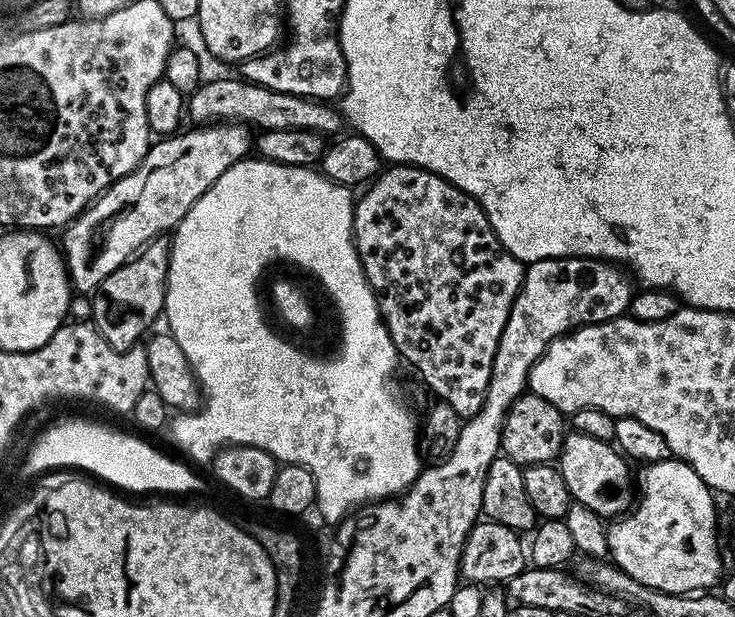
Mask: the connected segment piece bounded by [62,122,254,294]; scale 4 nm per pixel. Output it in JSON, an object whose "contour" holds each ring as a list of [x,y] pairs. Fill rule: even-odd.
{"contour":[[[225,122],[189,129],[189,132],[180,130],[157,139],[133,172],[109,186],[63,229],[64,262],[77,293],[92,294],[104,279],[153,239],[171,233],[194,202],[198,202],[198,198],[202,198],[230,166],[245,159],[254,148],[253,133],[246,124]]]}

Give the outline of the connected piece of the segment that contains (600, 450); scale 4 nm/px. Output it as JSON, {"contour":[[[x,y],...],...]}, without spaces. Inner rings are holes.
{"contour":[[[569,431],[562,442],[558,467],[562,478],[566,478],[566,486],[575,503],[590,506],[594,514],[605,518],[619,518],[625,515],[634,496],[633,485],[632,488],[628,485],[630,464],[609,441],[590,438],[581,432]]]}

